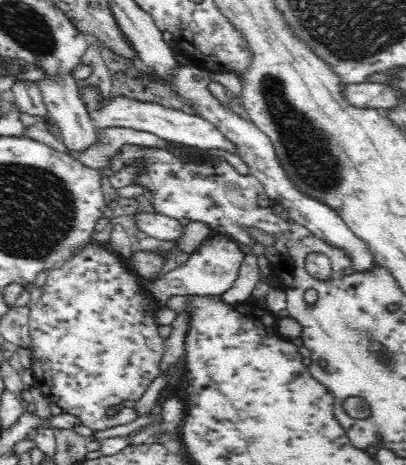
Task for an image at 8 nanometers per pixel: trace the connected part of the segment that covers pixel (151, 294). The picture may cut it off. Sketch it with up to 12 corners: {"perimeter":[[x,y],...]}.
{"perimeter":[[226,233],[193,248],[184,265],[151,276],[116,252],[152,307],[186,292],[222,293],[244,254]]}

